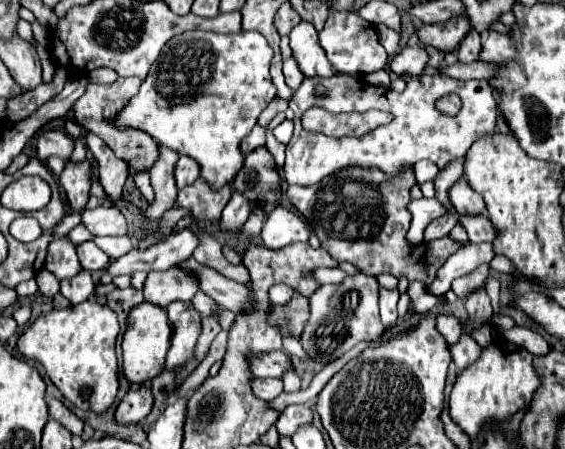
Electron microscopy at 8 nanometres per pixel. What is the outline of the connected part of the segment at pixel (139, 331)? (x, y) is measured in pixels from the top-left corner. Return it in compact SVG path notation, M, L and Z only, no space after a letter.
M141 302L131 308L127 316L127 330L123 336L123 374L131 384L145 384L153 380L165 364L165 356L171 346L171 322L167 318L167 310L159 308L151 302Z

